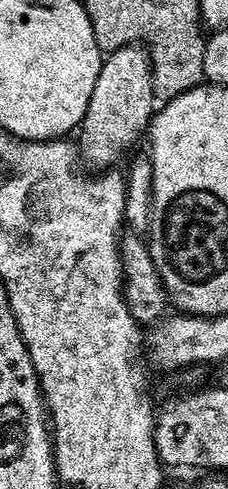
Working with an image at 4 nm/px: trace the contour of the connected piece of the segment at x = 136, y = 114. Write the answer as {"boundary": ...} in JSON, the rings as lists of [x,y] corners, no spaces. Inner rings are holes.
{"boundary":[[[133,44],[111,51],[101,61],[98,81],[94,83],[94,92],[90,92],[90,104],[86,104],[84,119],[80,121],[78,149],[81,163],[96,172],[103,172],[117,165],[116,161],[128,148],[140,138],[140,133],[149,129],[154,117],[154,105],[157,101],[156,89],[152,86],[152,60],[149,51],[143,45]]]}

